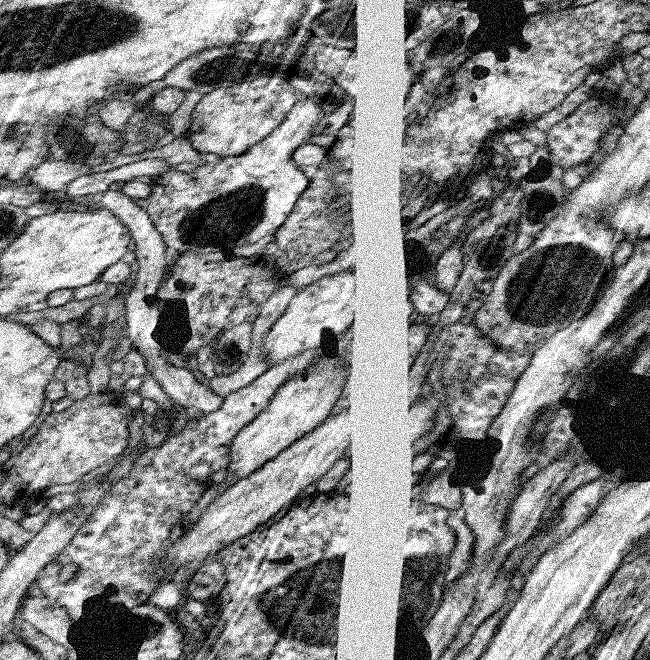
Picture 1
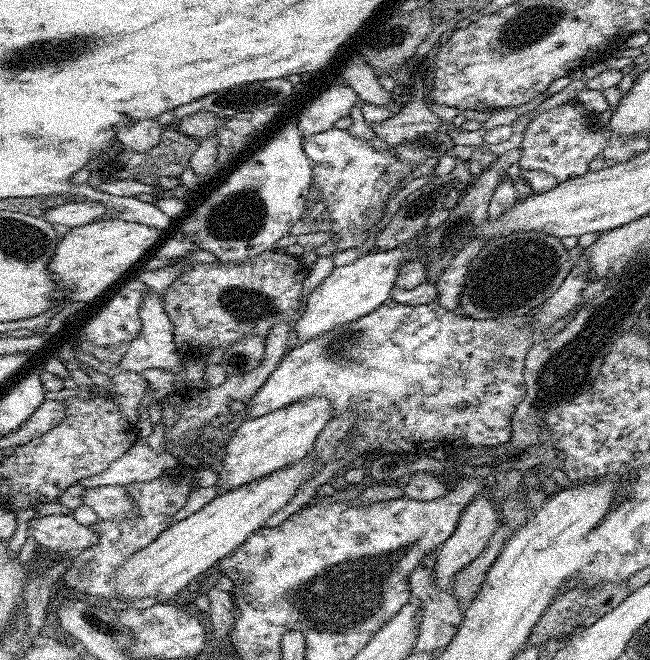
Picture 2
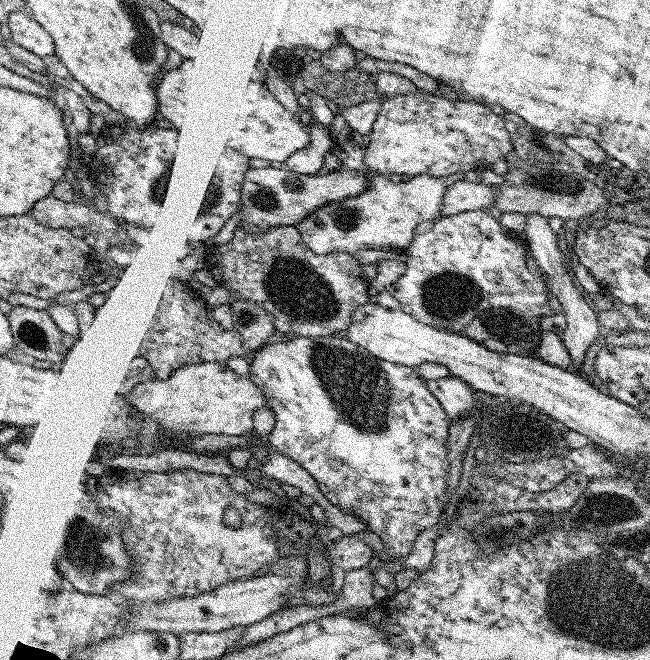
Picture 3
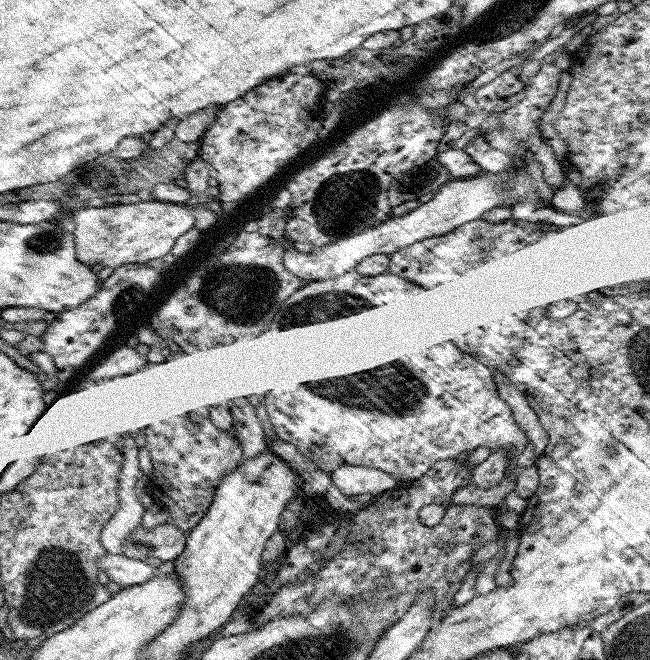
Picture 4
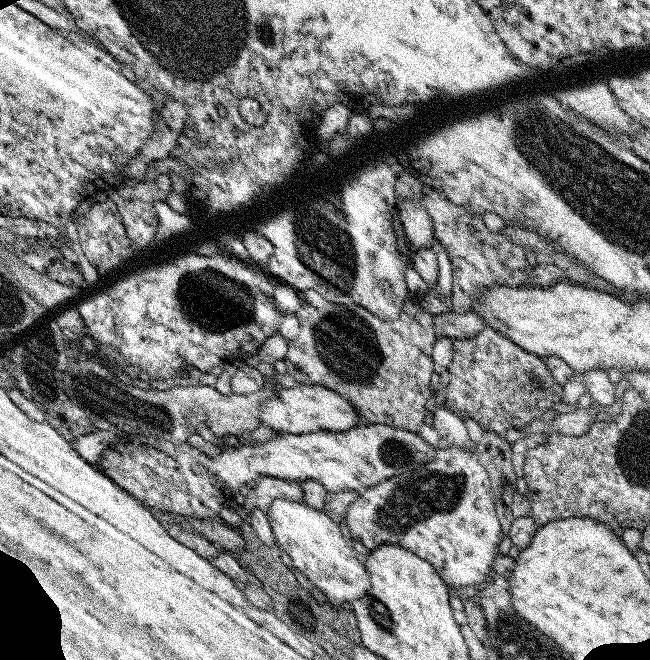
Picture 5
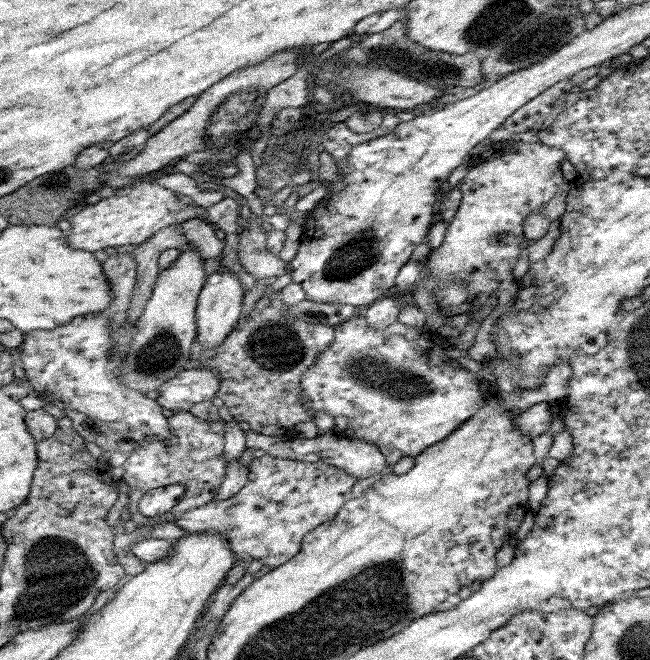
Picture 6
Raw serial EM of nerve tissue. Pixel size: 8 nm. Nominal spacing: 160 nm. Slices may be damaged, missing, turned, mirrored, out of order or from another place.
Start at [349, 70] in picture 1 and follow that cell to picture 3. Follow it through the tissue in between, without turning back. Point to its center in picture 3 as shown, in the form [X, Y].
[581, 330]

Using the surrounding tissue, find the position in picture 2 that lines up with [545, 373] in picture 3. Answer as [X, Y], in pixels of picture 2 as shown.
[484, 214]

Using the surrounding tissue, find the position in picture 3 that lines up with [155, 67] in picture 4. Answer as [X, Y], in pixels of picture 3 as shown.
[400, 19]

